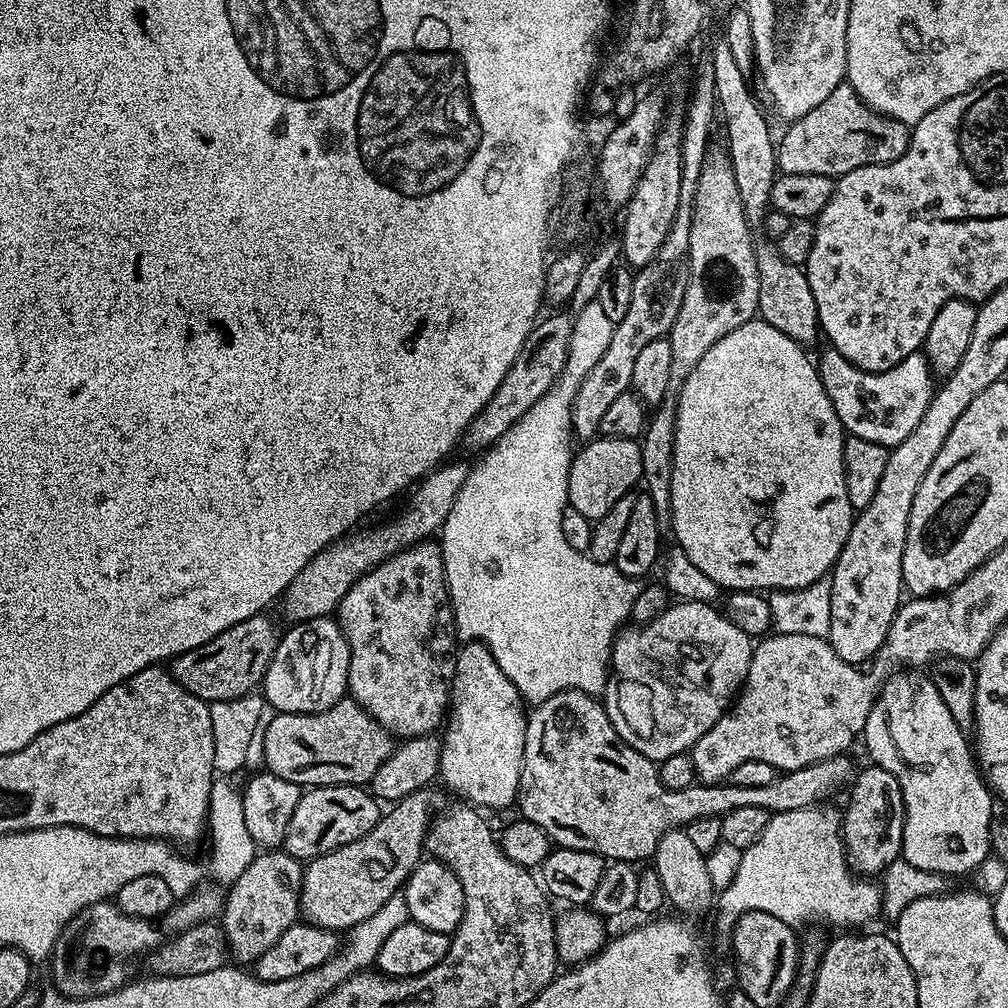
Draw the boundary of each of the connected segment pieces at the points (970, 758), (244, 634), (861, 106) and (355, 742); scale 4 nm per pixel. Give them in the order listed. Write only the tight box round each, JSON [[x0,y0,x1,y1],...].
[[862,670,993,874],[170,614,278,702],[776,82,912,178],[262,698,394,786]]

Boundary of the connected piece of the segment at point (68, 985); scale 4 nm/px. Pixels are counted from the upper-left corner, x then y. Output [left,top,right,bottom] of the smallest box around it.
[52,902,162,1000]

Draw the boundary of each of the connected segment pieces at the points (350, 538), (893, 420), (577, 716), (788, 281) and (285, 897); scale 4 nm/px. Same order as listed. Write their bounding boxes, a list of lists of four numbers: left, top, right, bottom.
[[282,463,468,625],[829,351,934,450],[518,690,857,862],[755,241,820,346],[222,850,303,966]]

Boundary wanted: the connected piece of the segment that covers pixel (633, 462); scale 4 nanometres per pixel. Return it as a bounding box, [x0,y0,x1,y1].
[568,436,642,521]

